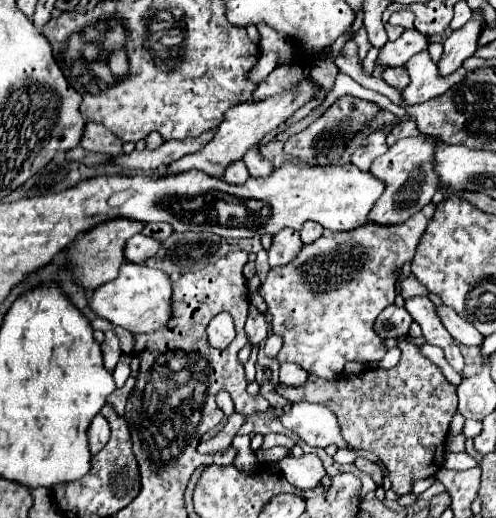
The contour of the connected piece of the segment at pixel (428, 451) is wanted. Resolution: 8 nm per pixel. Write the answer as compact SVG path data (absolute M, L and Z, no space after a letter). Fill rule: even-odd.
M399 337L397 347L401 349L401 361L389 371L367 369L355 377L339 375L333 381L309 375L299 387L275 383L275 391L289 403L309 401L331 407L347 445L377 455L389 469L393 491L405 495L413 481L433 477L443 467L447 429L457 411L457 387L453 387L443 377L441 369L421 353L419 345L407 341L407 337Z

